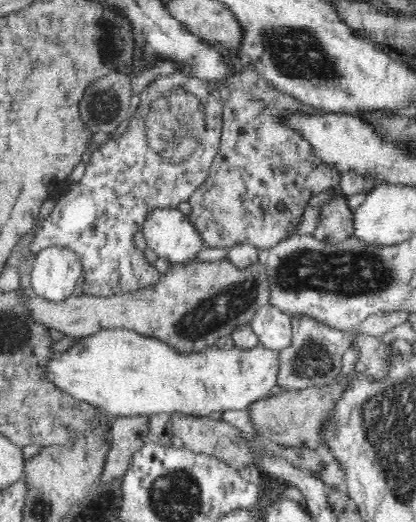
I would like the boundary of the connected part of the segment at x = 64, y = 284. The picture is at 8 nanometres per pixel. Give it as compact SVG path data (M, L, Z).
M67 247L44 248L30 264L32 293L50 301L71 296L81 278L81 261Z

